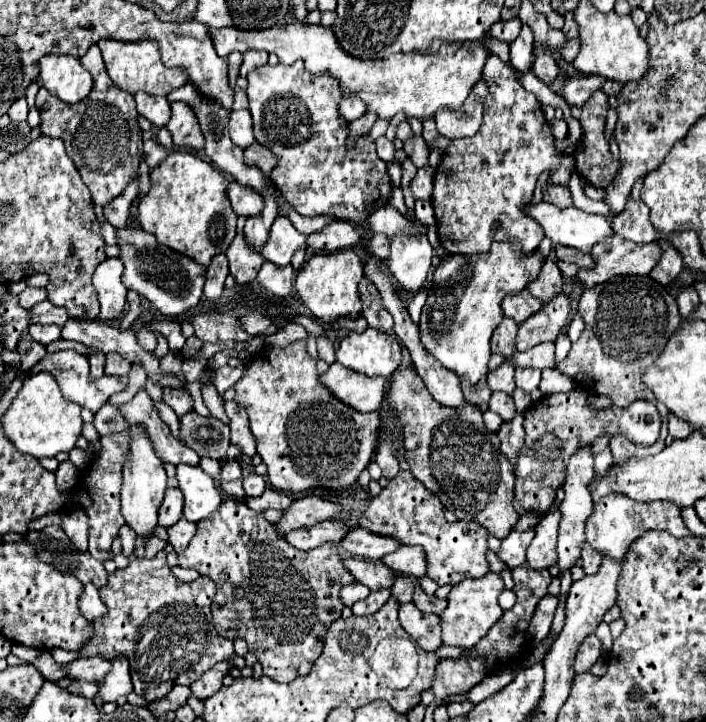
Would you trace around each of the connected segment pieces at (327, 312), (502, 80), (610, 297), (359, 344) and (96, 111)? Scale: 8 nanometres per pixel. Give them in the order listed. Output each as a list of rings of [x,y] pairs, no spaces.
[[[343,249],[335,253],[317,253],[309,257],[303,267],[297,271],[295,289],[305,303],[305,307],[313,313],[313,317],[331,323],[337,317],[349,315],[359,317],[361,313],[361,299],[357,297],[357,283],[363,277],[361,257],[355,249]]]
[[[491,55],[483,69],[483,81],[489,87],[489,95],[485,97],[483,105],[485,115],[481,129],[473,137],[451,141],[449,147],[443,151],[441,163],[435,171],[431,203],[437,217],[439,241],[449,255],[485,253],[493,241],[517,241],[523,245],[525,253],[531,253],[537,249],[545,235],[541,233],[541,225],[531,221],[531,217],[525,217],[523,207],[533,197],[537,177],[545,169],[557,169],[561,157],[557,157],[551,125],[539,109],[539,101],[533,93],[523,89],[509,65],[505,65],[497,55]]]
[[[615,277],[613,281],[609,281],[609,285],[599,285],[597,289],[583,291],[579,313],[585,321],[585,329],[581,333],[581,339],[571,345],[569,355],[557,365],[557,369],[563,375],[571,377],[575,387],[587,391],[587,395],[611,397],[615,407],[629,407],[637,399],[655,403],[661,415],[661,437],[649,447],[639,447],[627,441],[627,437],[623,435],[623,441],[611,441],[611,453],[615,461],[623,461],[625,457],[649,457],[661,453],[667,439],[669,409],[665,409],[653,397],[641,377],[683,321],[677,311],[675,299],[665,291],[665,287],[649,277]]]
[[[367,327],[363,333],[351,333],[341,341],[337,363],[367,377],[391,377],[401,363],[401,345],[397,337]]]
[[[93,45],[83,55],[83,67],[93,77],[93,89],[85,101],[79,101],[77,105],[65,105],[45,89],[39,89],[37,109],[41,113],[41,131],[49,137],[63,139],[67,155],[73,159],[83,183],[93,195],[93,203],[103,207],[121,195],[127,183],[137,177],[137,169],[143,157],[143,141],[141,129],[137,125],[135,99],[109,81],[97,45]]]

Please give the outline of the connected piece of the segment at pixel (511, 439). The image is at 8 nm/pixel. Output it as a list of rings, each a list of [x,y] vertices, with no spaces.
[[[517,413],[511,421],[505,421],[501,425],[501,429],[497,431],[497,435],[501,437],[501,453],[505,453],[505,457],[513,463],[517,459],[517,453],[523,445],[523,415]]]

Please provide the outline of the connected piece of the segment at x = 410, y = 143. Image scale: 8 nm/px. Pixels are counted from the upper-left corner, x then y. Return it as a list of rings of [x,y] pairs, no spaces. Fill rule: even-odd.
[[[409,137],[405,143],[403,143],[403,151],[407,153],[407,157],[417,165],[417,167],[427,167],[427,145],[425,145],[425,139],[423,137]]]

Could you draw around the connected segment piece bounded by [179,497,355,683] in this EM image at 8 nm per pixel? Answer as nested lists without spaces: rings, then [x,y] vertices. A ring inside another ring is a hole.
[[[225,497],[219,509],[197,523],[197,533],[189,547],[179,555],[179,567],[193,567],[201,575],[207,575],[217,585],[217,595],[211,603],[213,625],[217,633],[225,639],[243,639],[249,651],[257,657],[263,667],[263,675],[277,683],[293,681],[295,677],[307,675],[323,651],[323,639],[329,625],[341,617],[343,601],[339,591],[343,585],[355,583],[355,577],[347,571],[341,561],[339,545],[321,545],[321,549],[299,551],[291,547],[281,533],[273,529],[265,517],[249,509],[243,501]],[[235,587],[241,587],[245,595],[235,597]]]

